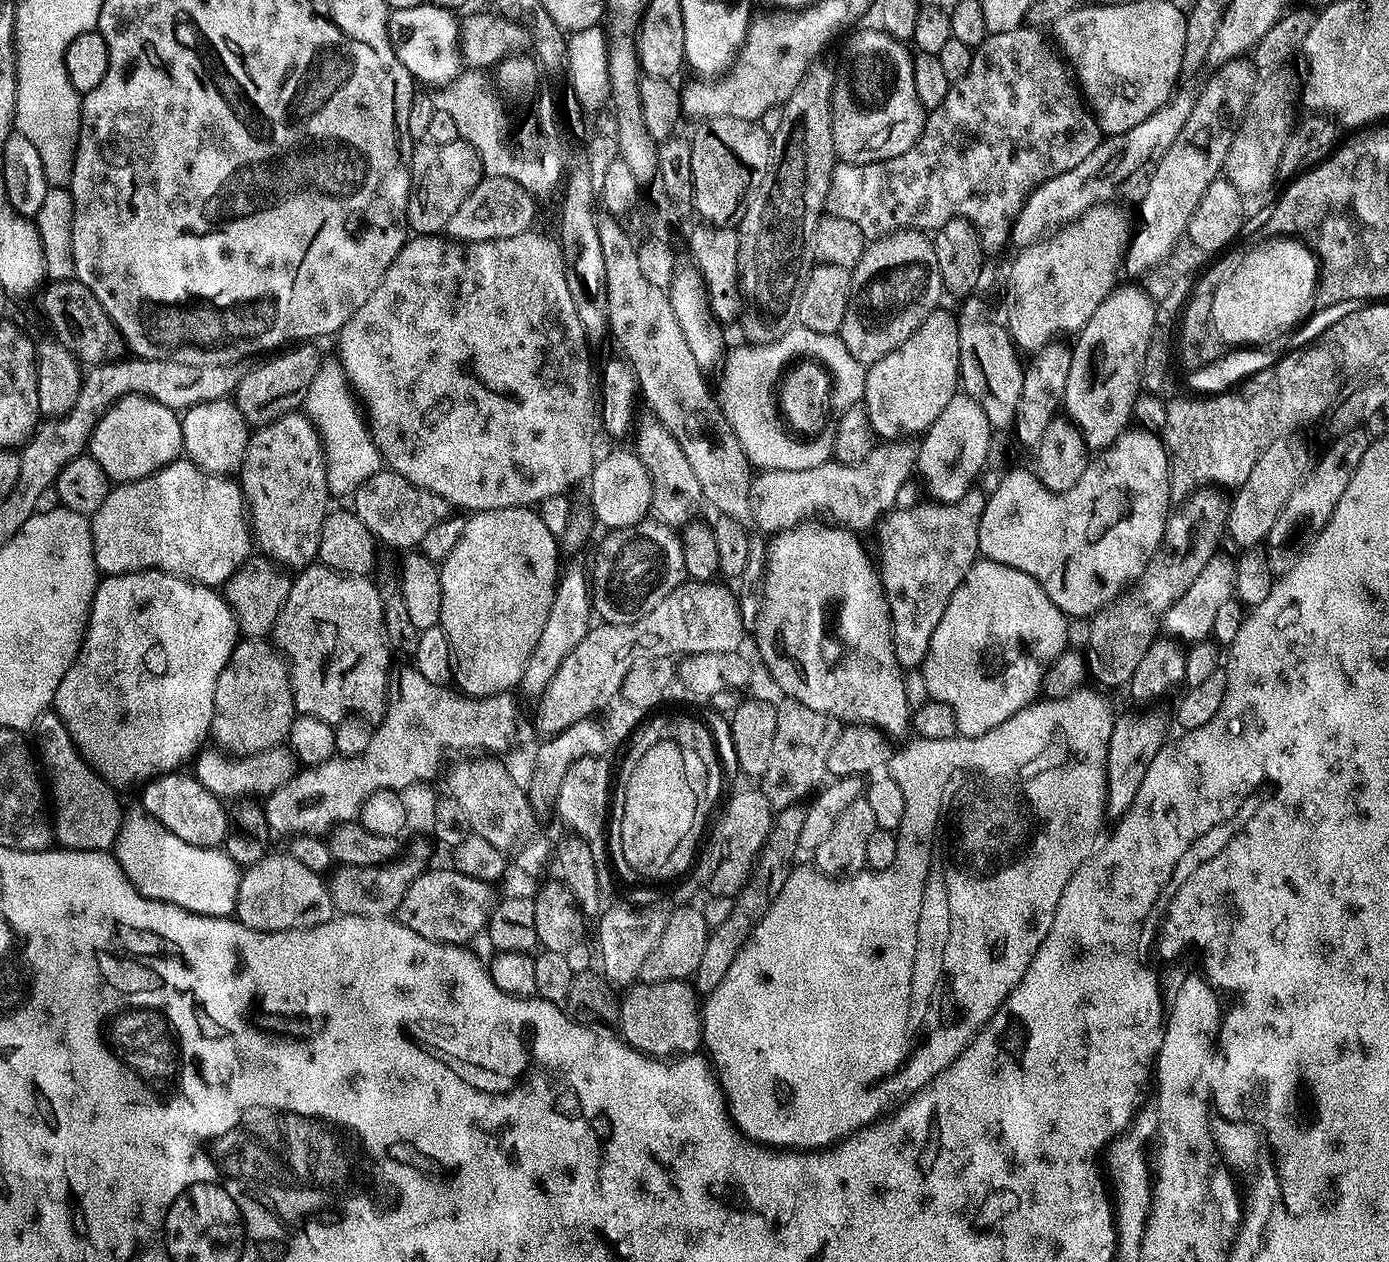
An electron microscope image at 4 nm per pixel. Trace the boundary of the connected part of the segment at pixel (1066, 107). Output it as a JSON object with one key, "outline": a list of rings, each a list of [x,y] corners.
{"outline":[[[1021,26],[1014,30],[1002,30],[989,34],[974,49],[970,70],[966,70],[966,74],[962,74],[962,78],[949,83],[946,98],[942,98],[942,106],[933,108],[927,113],[922,134],[916,139],[914,146],[910,146],[910,150],[906,150],[906,154],[898,154],[894,158],[879,160],[874,164],[841,164],[837,162],[830,178],[830,190],[826,194],[824,212],[829,216],[847,218],[849,222],[854,222],[854,226],[858,226],[858,230],[862,230],[865,241],[868,242],[881,240],[884,236],[891,235],[892,232],[905,230],[932,234],[936,229],[946,226],[946,222],[960,216],[964,220],[969,220],[976,231],[980,233],[980,241],[985,253],[992,254],[992,252],[998,251],[1004,243],[1007,245],[1012,234],[1012,223],[1016,221],[1022,206],[1028,201],[1028,195],[1045,180],[1054,178],[1066,170],[1074,170],[1074,166],[1078,166],[1078,162],[1083,162],[1099,146],[1102,139],[1096,117],[1087,107],[1082,106],[1081,93],[1078,91],[1065,61],[1058,55],[1057,49],[1053,47],[1050,40],[1050,45],[1048,45],[1047,38],[1040,32],[1043,31],[1036,26]]]}

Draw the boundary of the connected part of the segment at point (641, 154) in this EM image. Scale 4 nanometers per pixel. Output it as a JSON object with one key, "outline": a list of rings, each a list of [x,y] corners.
{"outline":[[[631,35],[612,36],[608,41],[608,88],[610,108],[618,118],[616,146],[619,159],[630,165],[634,178],[648,182],[657,175],[657,141],[652,140],[642,122],[642,98],[640,97],[640,59],[636,53],[636,42]]]}

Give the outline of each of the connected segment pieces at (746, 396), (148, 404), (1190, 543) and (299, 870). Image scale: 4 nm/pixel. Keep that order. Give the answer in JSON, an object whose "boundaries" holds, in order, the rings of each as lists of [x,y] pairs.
{"boundaries":[[[[751,346],[736,348],[732,353],[729,351],[723,357],[724,373],[720,376],[720,392],[718,390],[718,401],[721,411],[728,419],[734,434],[737,435],[738,442],[741,443],[742,450],[752,466],[760,470],[773,468],[774,470],[810,470],[814,466],[822,466],[822,462],[833,459],[832,447],[834,438],[824,436],[820,442],[798,446],[798,444],[788,444],[786,450],[784,446],[776,448],[770,440],[770,432],[762,430],[762,424],[756,420],[756,408],[760,404],[760,386],[758,386],[758,374],[756,374],[756,356],[758,350],[753,350]]],[[[124,396],[116,401],[92,431],[90,454],[109,481],[141,480],[181,459],[184,451],[180,416],[145,396]]],[[[1211,492],[1197,493],[1183,503],[1181,512],[1168,517],[1164,543],[1146,566],[1131,590],[1122,592],[1107,608],[1101,608],[1090,620],[1090,642],[1086,649],[1087,675],[1104,688],[1123,689],[1134,678],[1146,650],[1158,639],[1166,610],[1190,590],[1202,566],[1217,555],[1220,536],[1226,532],[1226,512]]],[[[287,851],[267,854],[256,865],[243,869],[234,916],[241,924],[250,926],[250,930],[302,930],[322,926],[333,915],[329,881],[321,873],[310,870],[310,866],[302,866]]]]}

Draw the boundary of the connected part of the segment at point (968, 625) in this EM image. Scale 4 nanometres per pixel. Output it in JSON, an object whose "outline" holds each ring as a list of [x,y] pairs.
{"outline":[[[977,559],[966,574],[964,581],[958,586],[958,590],[954,590],[954,594],[950,598],[950,606],[946,606],[946,614],[942,614],[942,622],[938,622],[938,630],[934,630],[930,650],[922,665],[931,699],[946,702],[946,706],[950,706],[950,710],[954,710],[954,718],[958,718],[958,726],[960,727],[959,735],[981,736],[986,734],[986,730],[1006,722],[1006,718],[1018,714],[1018,710],[1022,710],[1027,704],[1033,703],[1037,699],[1041,693],[1041,684],[1047,668],[1068,648],[1068,639],[1066,638],[1068,621],[1069,617],[1064,615],[1061,608],[1054,606],[1054,602],[1050,602],[1046,590],[1042,590],[1042,586],[1033,576],[1022,574],[1022,570],[1014,570],[1014,566],[1002,566],[1002,562]]]}

